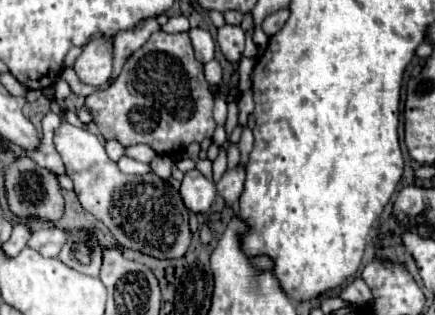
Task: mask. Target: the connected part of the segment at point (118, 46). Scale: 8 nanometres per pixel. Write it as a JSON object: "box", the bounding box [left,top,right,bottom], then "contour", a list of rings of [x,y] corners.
{"box":[111,18,161,80],"contour":[[[147,18],[143,22],[139,22],[135,28],[131,30],[125,30],[125,32],[119,32],[115,38],[113,38],[113,74],[111,78],[115,80],[125,64],[125,60],[135,52],[139,50],[153,32],[159,32],[161,26],[157,24],[155,18]]]}

